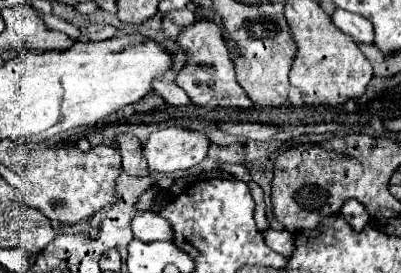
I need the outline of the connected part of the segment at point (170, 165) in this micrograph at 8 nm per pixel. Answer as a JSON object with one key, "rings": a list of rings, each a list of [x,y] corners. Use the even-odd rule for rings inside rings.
{"rings":[[[186,127],[158,129],[144,145],[144,155],[150,171],[184,171],[198,165],[210,147],[208,137],[202,131]]]}

